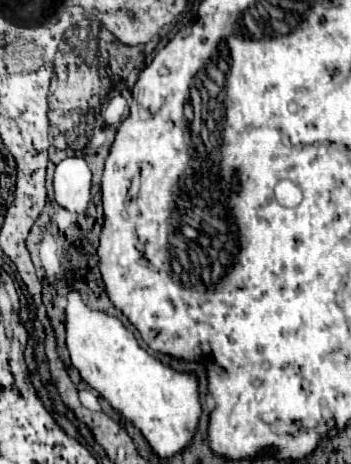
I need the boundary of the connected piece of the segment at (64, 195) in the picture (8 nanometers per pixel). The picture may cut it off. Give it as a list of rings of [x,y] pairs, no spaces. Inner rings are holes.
[[[70,157],[56,165],[54,195],[56,203],[72,213],[84,213],[90,203],[92,173],[84,159]]]

